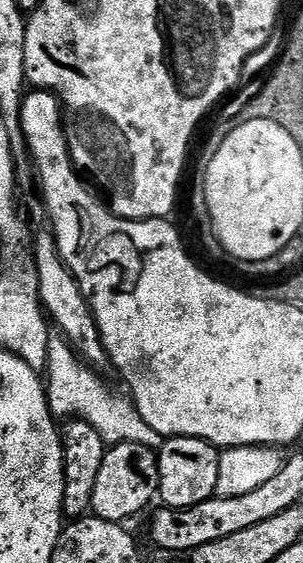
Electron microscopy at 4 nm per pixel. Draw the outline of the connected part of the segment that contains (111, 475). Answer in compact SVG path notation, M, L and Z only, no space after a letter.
M117 444L110 447L101 460L101 472L97 472L97 484L93 487L90 513L101 520L120 524L126 518L139 514L159 492L159 459L156 451L145 444Z

